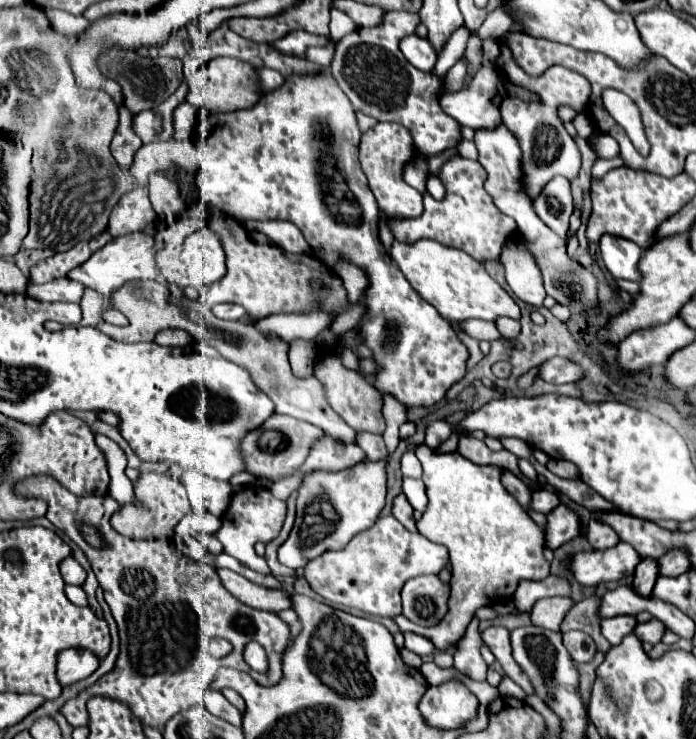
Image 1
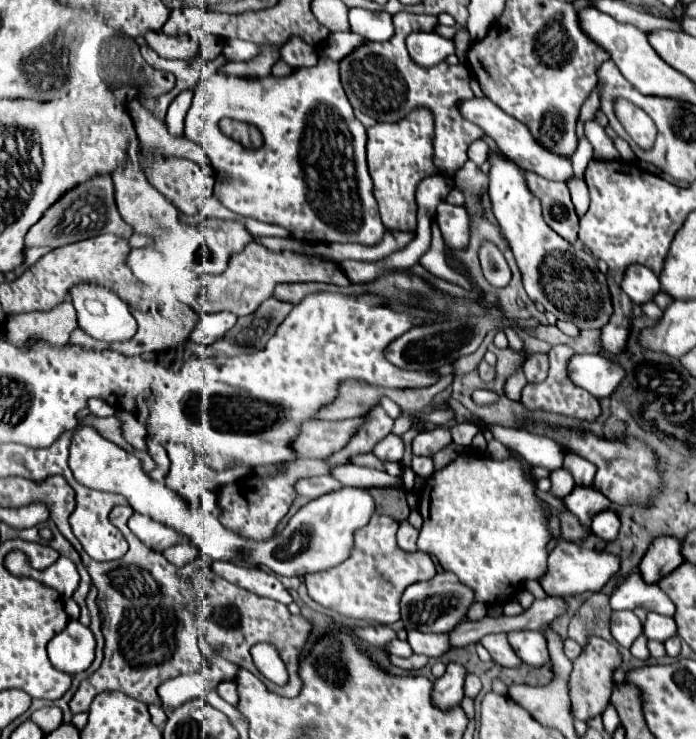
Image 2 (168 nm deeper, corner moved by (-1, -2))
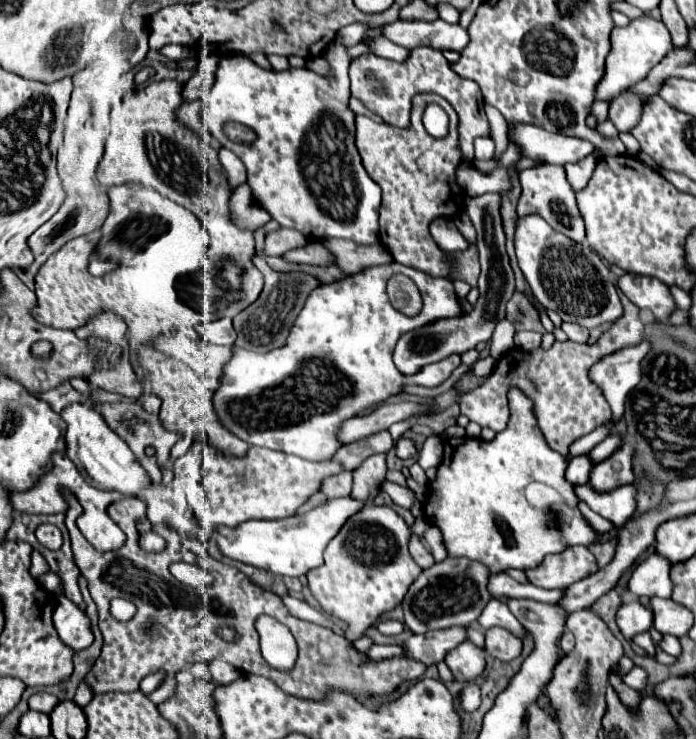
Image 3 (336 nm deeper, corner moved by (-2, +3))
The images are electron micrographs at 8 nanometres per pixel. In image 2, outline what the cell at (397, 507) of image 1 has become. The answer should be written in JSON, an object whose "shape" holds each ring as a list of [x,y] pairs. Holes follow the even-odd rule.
{"shape":[[[400,521],[398,545],[400,545],[404,551],[416,551],[416,539],[418,539],[418,529],[414,529],[408,521]]]}

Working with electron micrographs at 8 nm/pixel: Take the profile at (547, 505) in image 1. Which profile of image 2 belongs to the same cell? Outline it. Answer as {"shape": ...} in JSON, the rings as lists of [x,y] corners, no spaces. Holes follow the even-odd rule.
{"shape":[[[556,469],[556,471],[552,471],[550,473],[550,483],[552,483],[552,487],[550,487],[550,495],[552,497],[558,497],[558,499],[564,499],[572,489],[574,489],[574,479],[572,479],[572,475],[568,473],[568,471],[564,471],[564,469]]]}

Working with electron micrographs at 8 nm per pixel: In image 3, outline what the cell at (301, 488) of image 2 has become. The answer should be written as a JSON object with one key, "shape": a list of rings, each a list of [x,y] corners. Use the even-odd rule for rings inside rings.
{"shape":[[[341,472],[341,474],[335,474],[327,480],[323,480],[321,492],[327,494],[329,498],[343,498],[343,496],[351,494],[351,482],[353,482],[351,472]]]}

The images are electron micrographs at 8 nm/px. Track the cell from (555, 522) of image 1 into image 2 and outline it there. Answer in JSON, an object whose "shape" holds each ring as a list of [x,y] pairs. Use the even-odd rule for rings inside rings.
{"shape":[[[574,487],[574,491],[562,499],[568,513],[572,513],[582,527],[590,527],[594,515],[604,509],[612,509],[614,505],[596,489],[592,487]]]}

